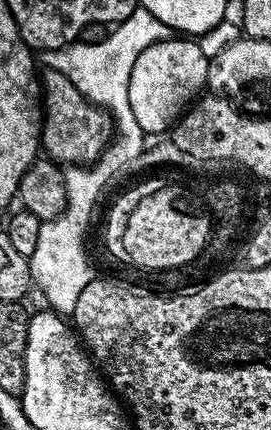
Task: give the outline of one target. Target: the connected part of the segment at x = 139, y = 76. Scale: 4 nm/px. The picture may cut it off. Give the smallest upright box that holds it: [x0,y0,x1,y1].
[128,40,210,134]

